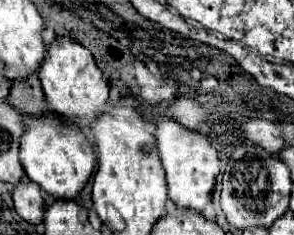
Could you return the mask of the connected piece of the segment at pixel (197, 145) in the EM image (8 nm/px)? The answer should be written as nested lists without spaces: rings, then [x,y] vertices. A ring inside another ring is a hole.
[[[157,118],[155,120],[155,138],[159,156],[163,162],[163,168],[167,172],[167,186],[169,186],[169,198],[175,202],[181,210],[195,210],[201,212],[211,202],[211,192],[219,174],[219,158],[217,150],[209,144],[205,136],[199,132],[189,132],[183,126],[179,126],[171,118]]]

